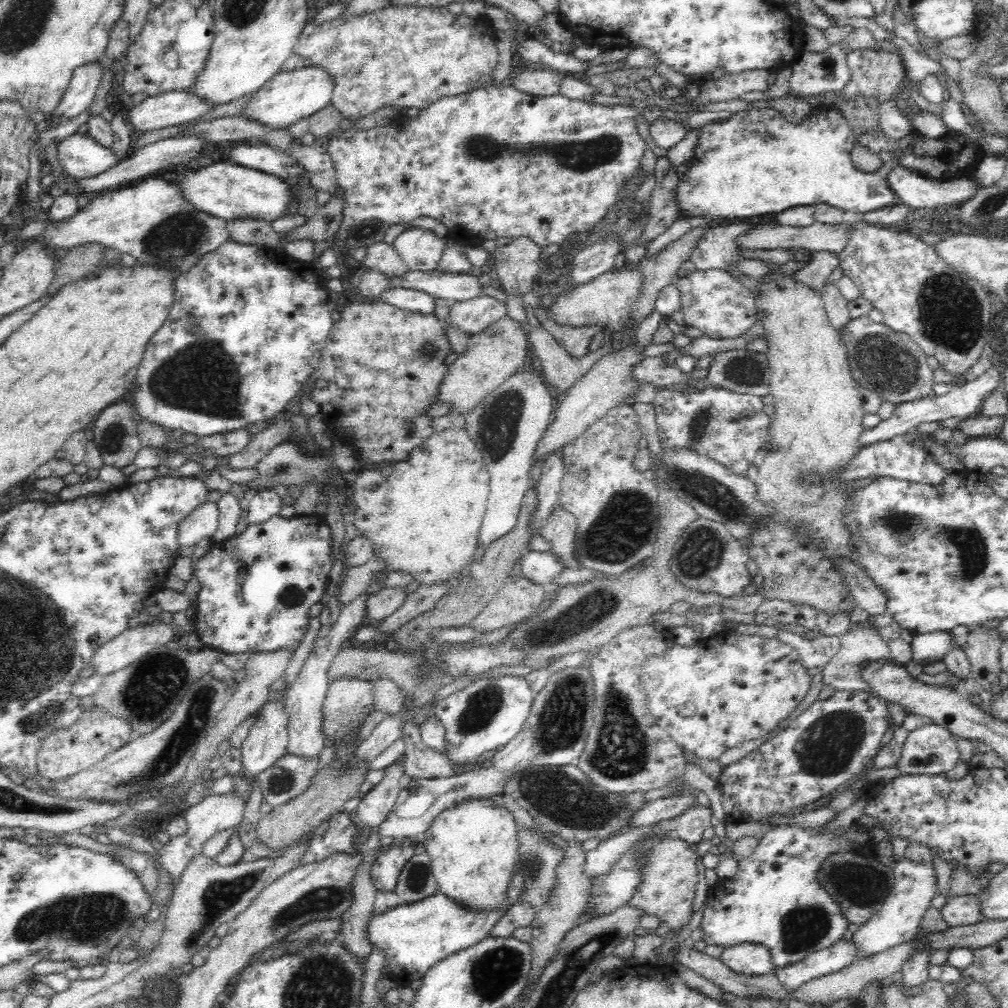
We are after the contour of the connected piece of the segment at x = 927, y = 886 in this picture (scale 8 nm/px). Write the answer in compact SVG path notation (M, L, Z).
M904 857L902 860L894 862L893 869L895 881L892 892L886 897L882 908L854 932L852 941L859 948L857 960L870 958L870 956L890 950L894 946L914 940L916 934L918 934L920 920L922 920L924 912L930 907L934 894L938 893L936 870L932 863L910 861Z

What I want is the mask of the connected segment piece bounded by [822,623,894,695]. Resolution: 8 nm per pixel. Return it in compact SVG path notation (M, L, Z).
M862 623L860 626L856 626L856 628L841 635L838 654L835 654L822 670L823 684L833 686L836 691L860 690L869 692L872 695L870 683L862 681L862 670L864 670L864 666L866 666L868 662L890 657L894 652L889 644L882 639L882 636L878 635L878 630L879 628L875 625Z

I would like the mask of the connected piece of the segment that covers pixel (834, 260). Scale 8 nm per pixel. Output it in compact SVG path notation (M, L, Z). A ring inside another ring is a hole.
M820 251L812 254L811 261L803 269L793 274L796 283L808 285L817 291L822 290L828 276L841 263L839 255L830 251Z

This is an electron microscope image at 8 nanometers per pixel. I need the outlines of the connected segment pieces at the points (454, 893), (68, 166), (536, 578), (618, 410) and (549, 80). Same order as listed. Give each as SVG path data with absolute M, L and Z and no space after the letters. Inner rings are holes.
M489 797L446 807L436 815L429 829L421 837L431 860L430 870L442 894L470 909L482 911L493 911L505 903L510 877L518 860L518 827L512 813L505 807L493 804Z
M84 130L58 141L56 152L62 170L76 179L99 175L120 162L111 149L96 142Z
M527 550L521 557L523 577L545 587L548 587L548 583L551 582L552 578L563 570L562 561L550 550L548 552Z
M618 405L608 410L606 414L599 418L584 432L580 433L573 441L567 442L559 450L563 455L564 477L561 482L559 505L562 509L572 513L577 521L576 530L575 559L580 567L588 568L596 572L605 572L608 575L618 576L632 567L648 562L649 556L654 554L654 544L658 540L658 528L660 527L658 496L659 491L654 481L646 479L645 476L633 466L633 460L638 453L638 440L641 438L640 427L638 427L638 417L630 405Z
M526 70L513 78L512 85L524 93L546 96L558 93L563 74L550 70Z

